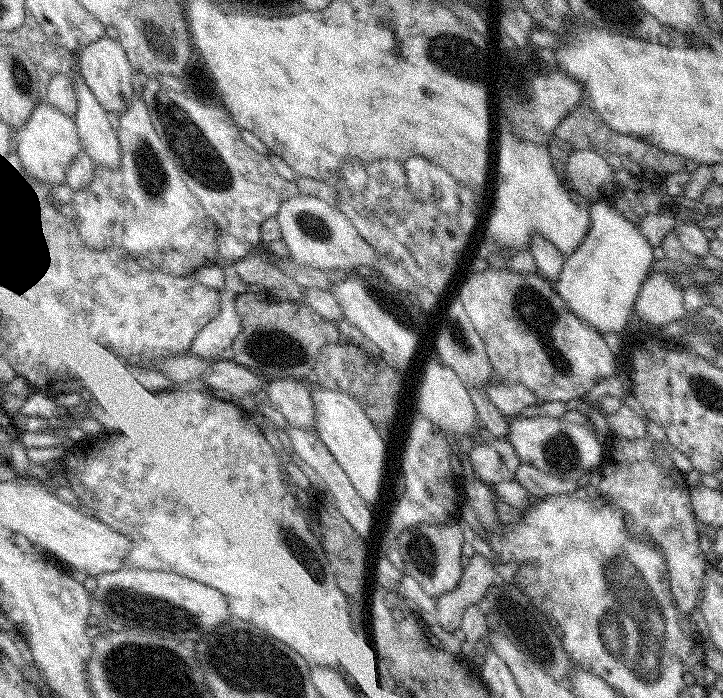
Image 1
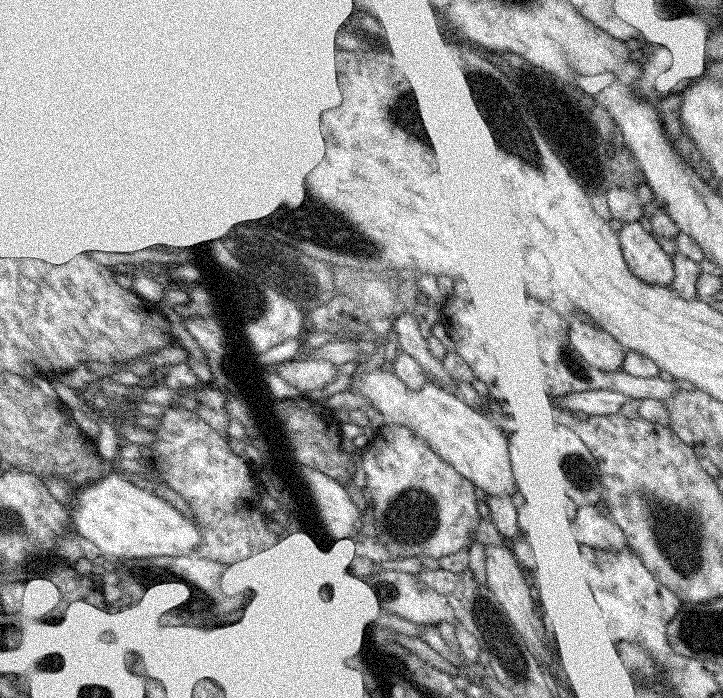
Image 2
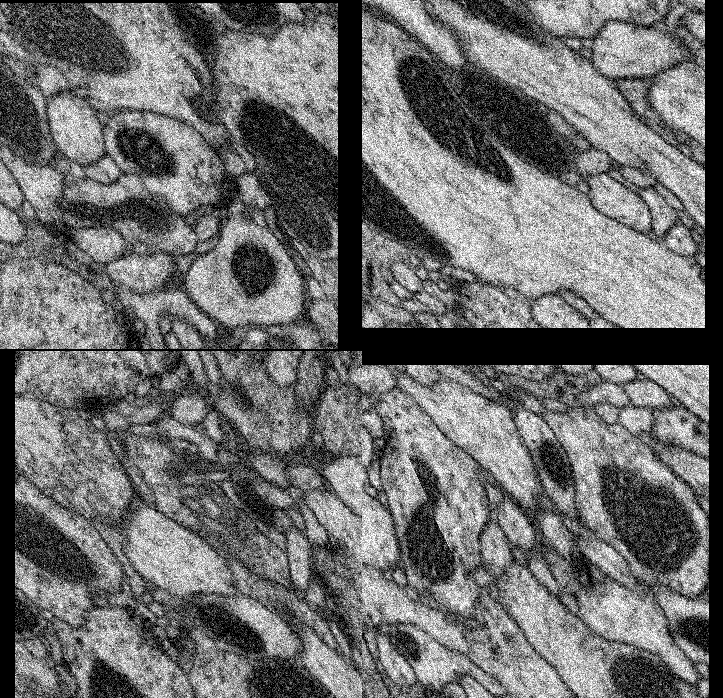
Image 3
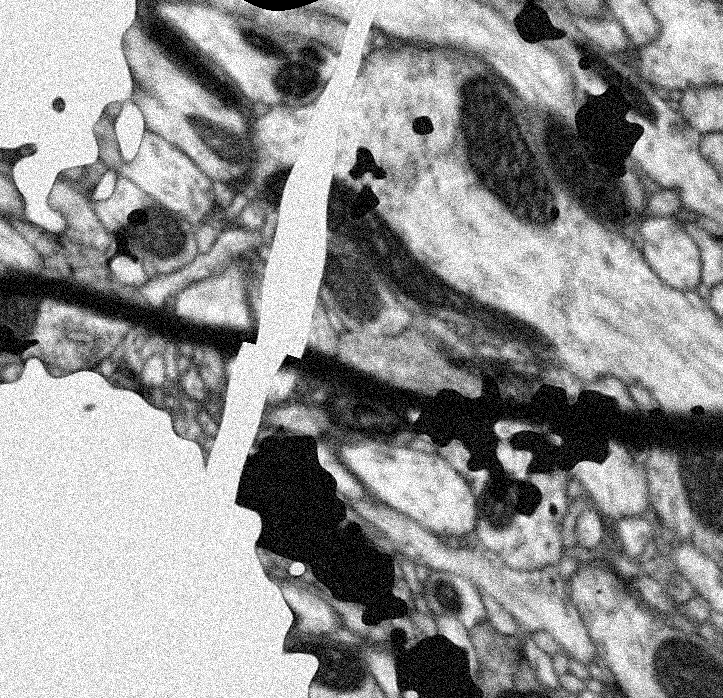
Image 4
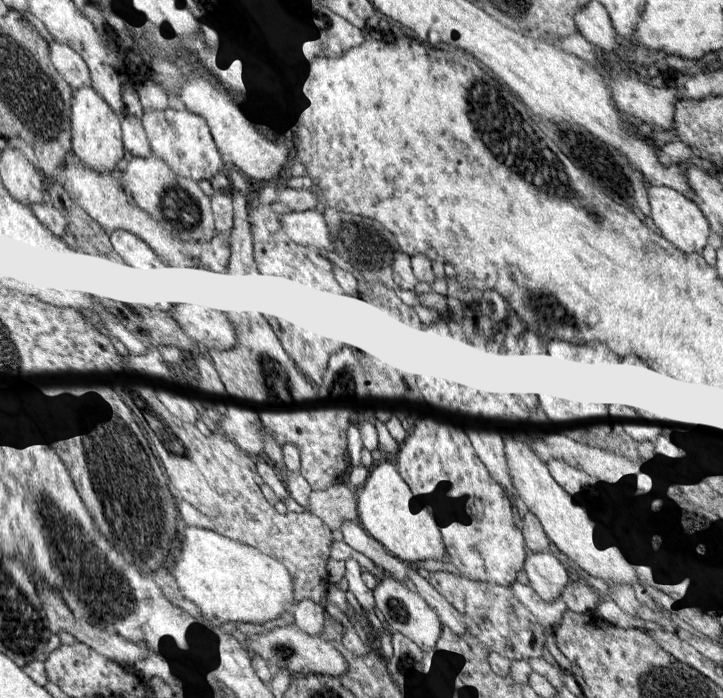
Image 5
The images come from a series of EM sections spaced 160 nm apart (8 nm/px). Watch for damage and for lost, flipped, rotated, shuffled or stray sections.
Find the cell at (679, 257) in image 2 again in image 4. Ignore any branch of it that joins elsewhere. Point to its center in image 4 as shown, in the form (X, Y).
(715, 267)

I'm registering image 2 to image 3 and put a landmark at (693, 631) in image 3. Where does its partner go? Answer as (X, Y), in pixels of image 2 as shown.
(716, 631)

